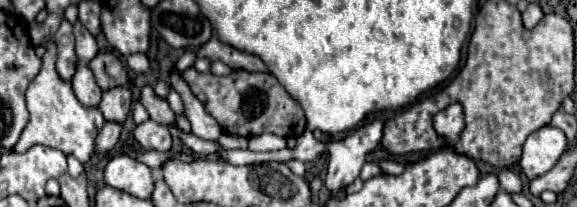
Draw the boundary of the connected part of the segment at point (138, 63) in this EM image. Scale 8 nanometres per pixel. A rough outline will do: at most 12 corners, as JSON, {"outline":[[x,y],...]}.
{"outline":[[130,54],[126,64],[132,72],[142,74],[150,68],[146,54]]}

